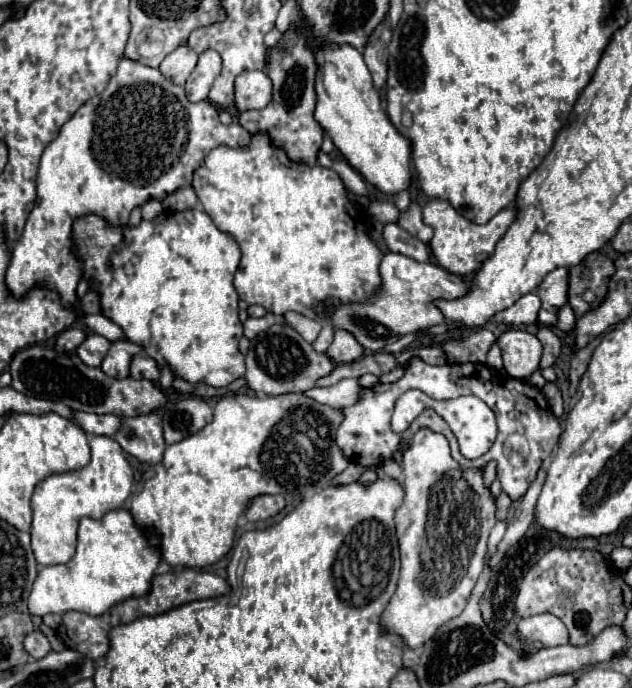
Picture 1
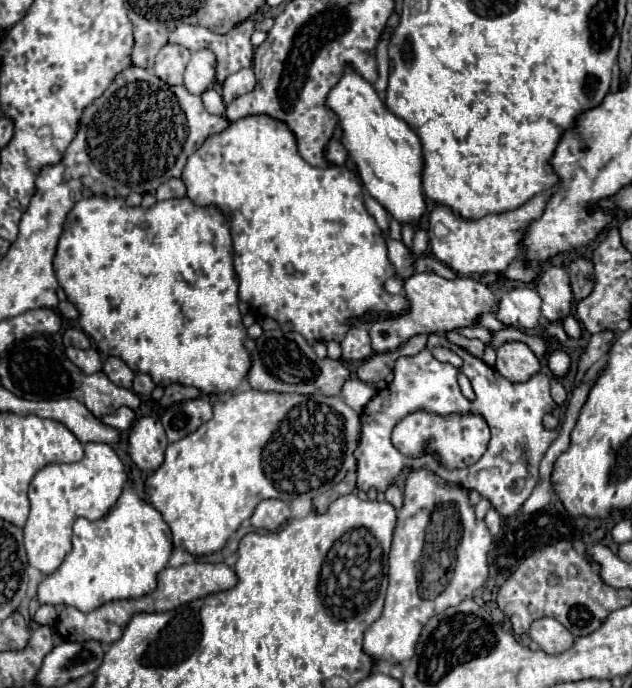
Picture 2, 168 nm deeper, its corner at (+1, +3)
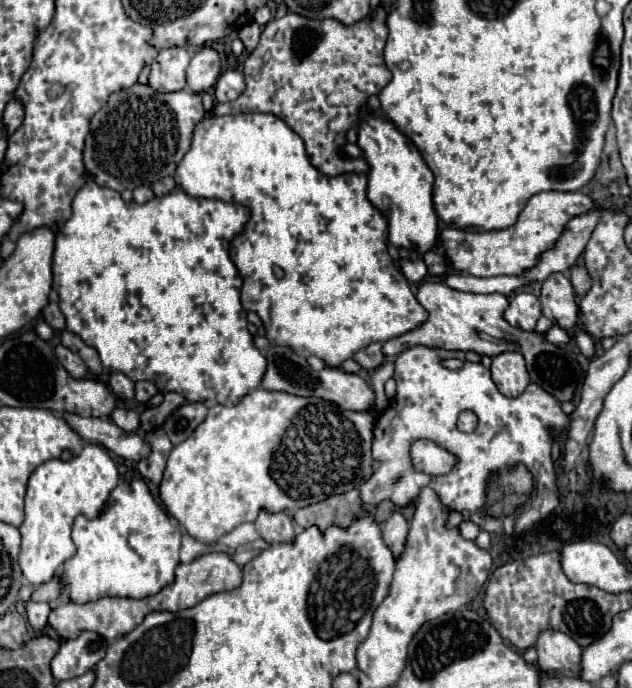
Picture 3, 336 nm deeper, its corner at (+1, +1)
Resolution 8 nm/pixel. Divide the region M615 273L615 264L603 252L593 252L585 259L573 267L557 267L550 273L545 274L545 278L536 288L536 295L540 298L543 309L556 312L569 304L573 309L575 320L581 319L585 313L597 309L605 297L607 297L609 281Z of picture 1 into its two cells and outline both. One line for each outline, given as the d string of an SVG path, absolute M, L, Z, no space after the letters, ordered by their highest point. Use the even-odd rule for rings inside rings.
M593 252L579 265L568 268L568 304L575 320L605 301L614 273L614 261L603 252Z
M557 267L545 274L535 292L547 311L556 312L568 304L568 268Z

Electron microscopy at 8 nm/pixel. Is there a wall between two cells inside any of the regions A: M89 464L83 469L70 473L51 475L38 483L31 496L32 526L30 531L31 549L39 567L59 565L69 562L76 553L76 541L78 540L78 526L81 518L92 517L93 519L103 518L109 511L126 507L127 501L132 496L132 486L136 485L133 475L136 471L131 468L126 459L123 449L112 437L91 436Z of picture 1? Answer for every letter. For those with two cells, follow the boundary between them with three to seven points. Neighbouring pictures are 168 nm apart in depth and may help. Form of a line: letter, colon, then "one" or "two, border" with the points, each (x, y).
A: one

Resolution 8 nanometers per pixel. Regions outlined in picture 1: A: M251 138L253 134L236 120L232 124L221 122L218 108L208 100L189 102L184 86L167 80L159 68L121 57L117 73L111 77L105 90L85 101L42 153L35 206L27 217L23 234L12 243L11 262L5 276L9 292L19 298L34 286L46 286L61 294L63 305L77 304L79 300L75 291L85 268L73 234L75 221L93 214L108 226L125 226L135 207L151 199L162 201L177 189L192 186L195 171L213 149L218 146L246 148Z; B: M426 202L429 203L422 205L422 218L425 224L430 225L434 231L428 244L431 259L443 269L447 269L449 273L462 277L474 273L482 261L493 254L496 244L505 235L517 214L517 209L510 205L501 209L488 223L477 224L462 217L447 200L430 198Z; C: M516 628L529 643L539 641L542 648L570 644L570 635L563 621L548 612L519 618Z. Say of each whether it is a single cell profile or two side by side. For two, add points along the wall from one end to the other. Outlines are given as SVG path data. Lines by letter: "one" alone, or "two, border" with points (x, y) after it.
A: one
B: one
C: one

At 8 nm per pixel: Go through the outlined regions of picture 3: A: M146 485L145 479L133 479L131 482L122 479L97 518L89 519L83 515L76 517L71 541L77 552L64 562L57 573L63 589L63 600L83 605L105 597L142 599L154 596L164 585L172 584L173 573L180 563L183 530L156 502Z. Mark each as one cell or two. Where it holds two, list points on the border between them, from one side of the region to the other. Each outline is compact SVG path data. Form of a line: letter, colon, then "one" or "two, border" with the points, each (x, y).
A: one

